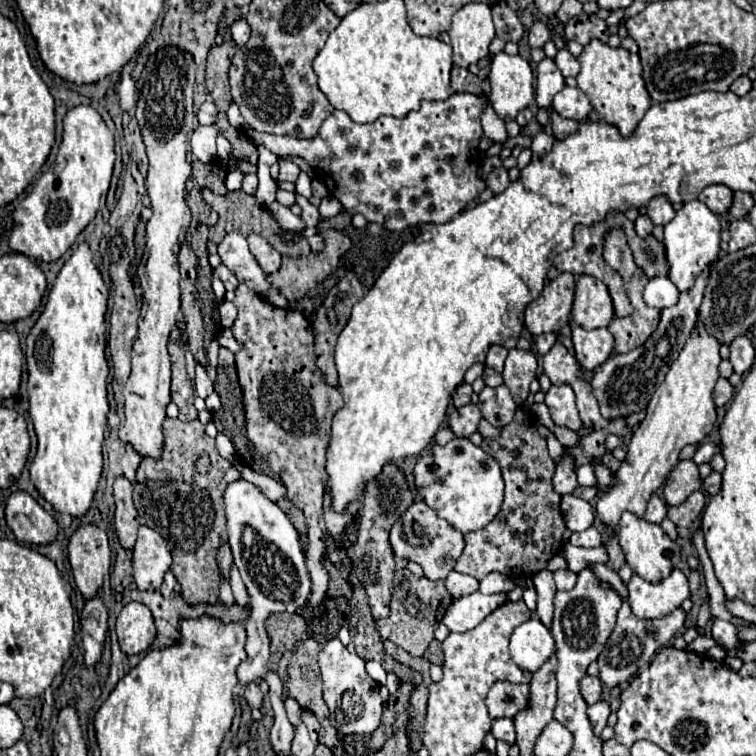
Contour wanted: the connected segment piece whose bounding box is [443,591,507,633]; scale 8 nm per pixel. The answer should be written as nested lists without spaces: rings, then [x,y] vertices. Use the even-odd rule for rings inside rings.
[[[479,591],[465,595],[457,601],[451,603],[447,609],[443,623],[447,625],[449,631],[463,633],[467,629],[477,627],[489,613],[493,613],[497,607],[501,607],[507,601],[507,595],[483,595]]]

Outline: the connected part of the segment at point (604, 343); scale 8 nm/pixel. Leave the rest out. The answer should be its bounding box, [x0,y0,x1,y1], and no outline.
[573,327,615,371]

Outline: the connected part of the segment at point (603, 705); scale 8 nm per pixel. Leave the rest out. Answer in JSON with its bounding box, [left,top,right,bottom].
[587,701,611,735]

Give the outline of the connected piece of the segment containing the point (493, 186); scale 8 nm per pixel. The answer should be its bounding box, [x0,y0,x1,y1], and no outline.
[487,167,509,195]

